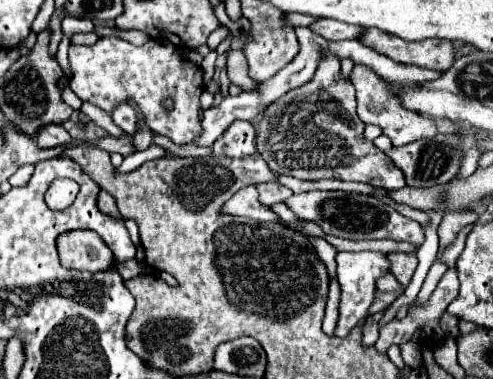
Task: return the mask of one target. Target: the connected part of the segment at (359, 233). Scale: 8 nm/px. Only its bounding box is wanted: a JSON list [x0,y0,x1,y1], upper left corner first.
[285,192,425,248]

